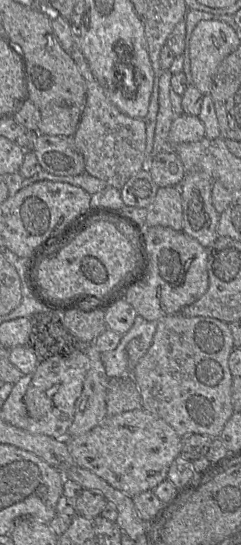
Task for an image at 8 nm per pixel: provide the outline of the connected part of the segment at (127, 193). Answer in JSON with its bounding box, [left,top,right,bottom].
[120,169,158,208]

